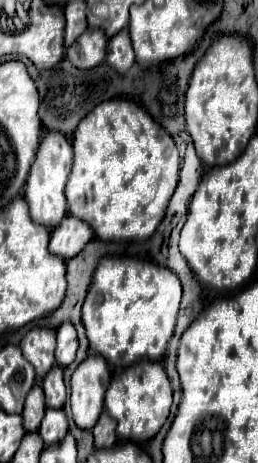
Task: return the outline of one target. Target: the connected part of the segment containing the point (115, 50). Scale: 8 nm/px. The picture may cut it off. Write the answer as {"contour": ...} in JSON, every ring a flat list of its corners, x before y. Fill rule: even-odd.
{"contour":[[128,28,122,30,120,34,112,36,108,40,108,56,106,56,106,62,118,70,120,74,124,74,132,64,134,64,136,56,132,52,132,40,128,36]]}

